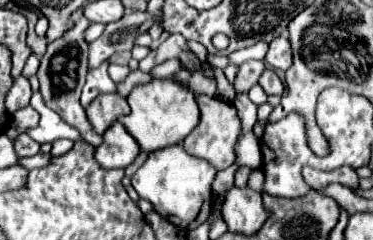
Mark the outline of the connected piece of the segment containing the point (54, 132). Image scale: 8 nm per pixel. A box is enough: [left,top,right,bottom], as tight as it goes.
[27,91,84,143]

